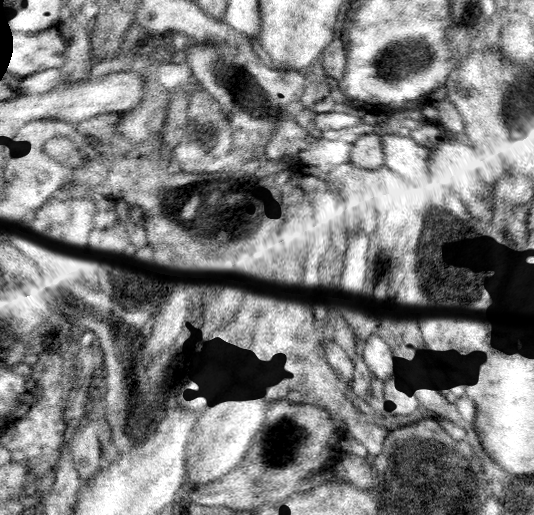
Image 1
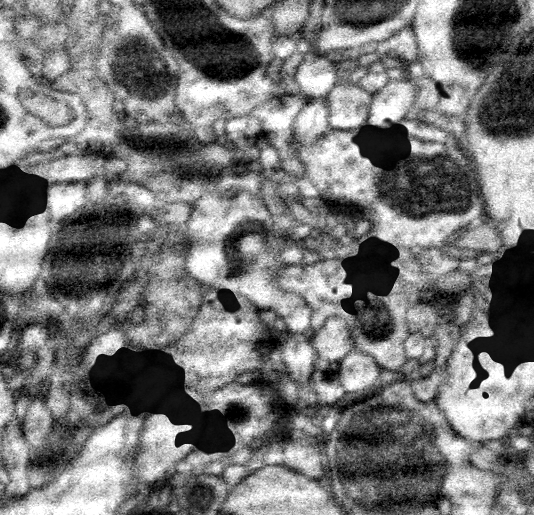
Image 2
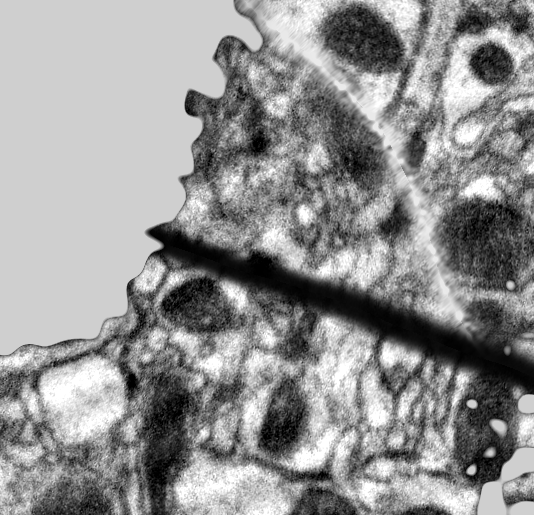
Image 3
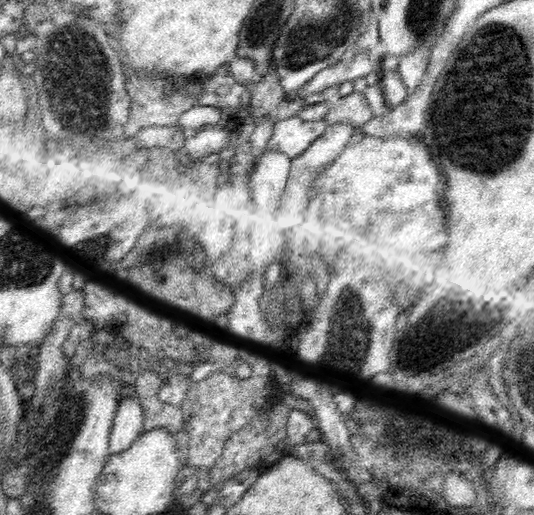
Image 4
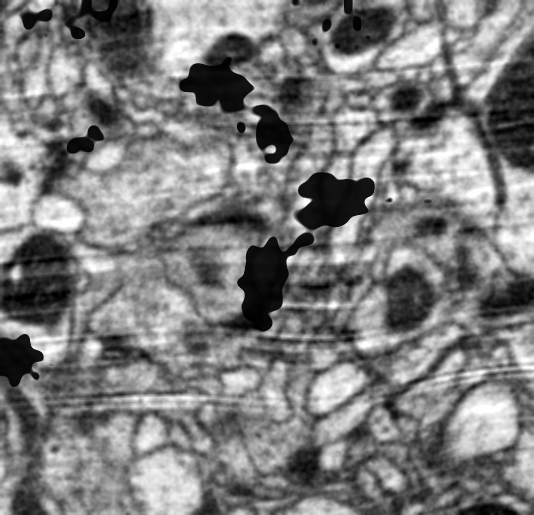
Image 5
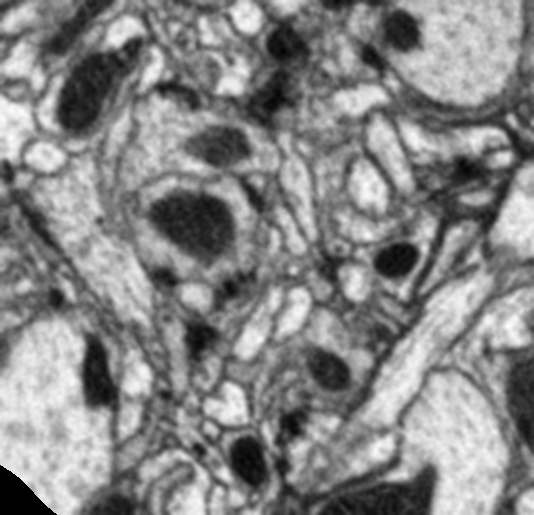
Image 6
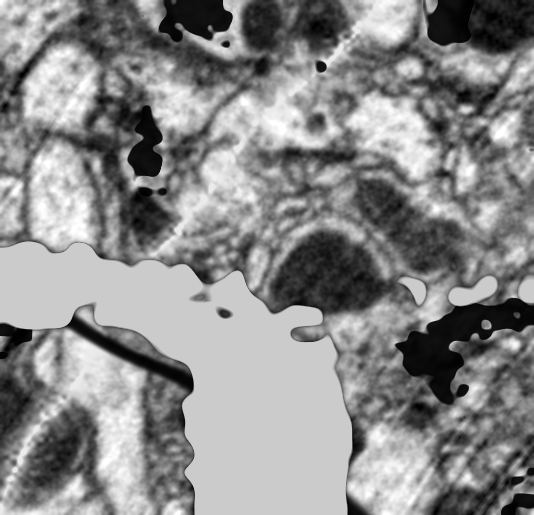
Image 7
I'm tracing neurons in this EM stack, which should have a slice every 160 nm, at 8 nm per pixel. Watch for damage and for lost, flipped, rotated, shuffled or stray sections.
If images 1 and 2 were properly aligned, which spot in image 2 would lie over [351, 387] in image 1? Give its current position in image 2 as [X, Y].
[304, 369]

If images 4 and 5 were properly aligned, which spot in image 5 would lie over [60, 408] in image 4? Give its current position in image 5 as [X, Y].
[92, 408]

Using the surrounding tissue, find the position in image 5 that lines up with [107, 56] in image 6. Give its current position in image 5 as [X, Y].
[37, 324]

